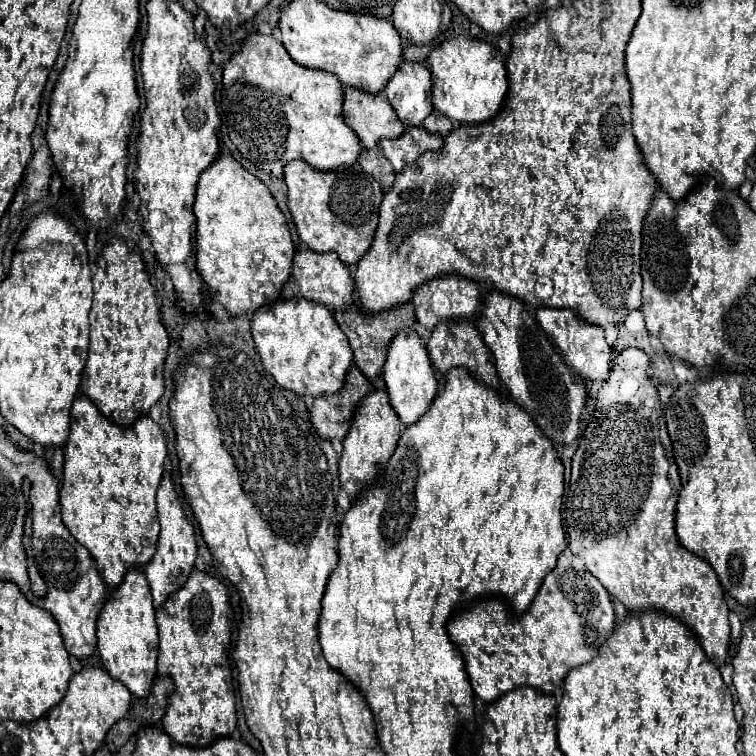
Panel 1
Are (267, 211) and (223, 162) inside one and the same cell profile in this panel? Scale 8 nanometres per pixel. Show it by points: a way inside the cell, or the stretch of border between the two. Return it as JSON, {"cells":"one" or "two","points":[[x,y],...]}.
{"cells":"one","points":[[240,190]]}

